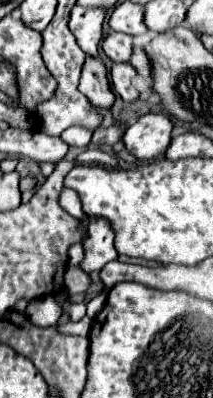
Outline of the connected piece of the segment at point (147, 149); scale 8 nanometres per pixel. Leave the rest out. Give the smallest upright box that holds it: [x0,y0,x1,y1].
[123,112,173,160]

